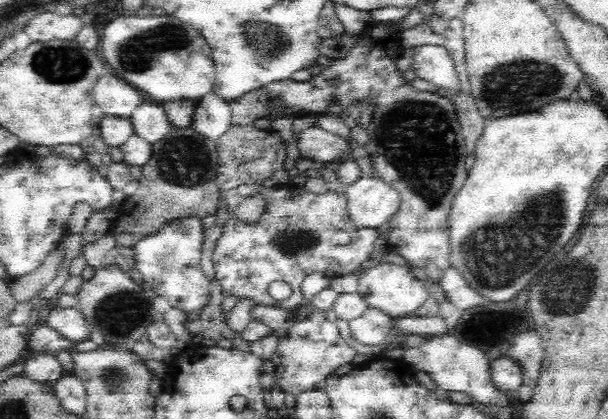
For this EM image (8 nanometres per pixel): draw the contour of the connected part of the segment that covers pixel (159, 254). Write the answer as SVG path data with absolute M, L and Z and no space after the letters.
M197 218L174 219L159 231L143 236L132 247L135 269L142 274L155 296L185 313L201 312L213 296L210 280L200 267L205 229L202 224L202 220Z

